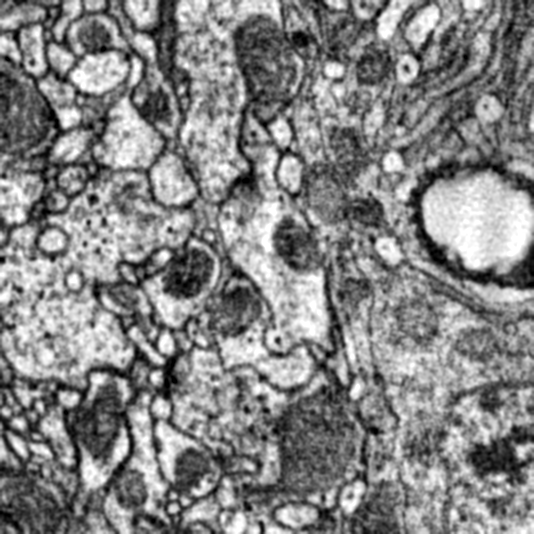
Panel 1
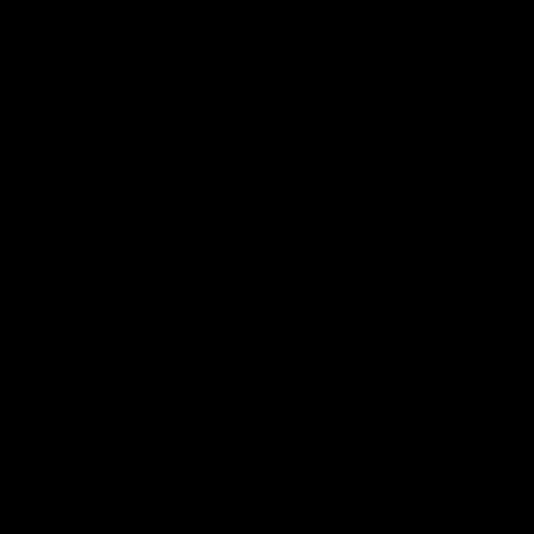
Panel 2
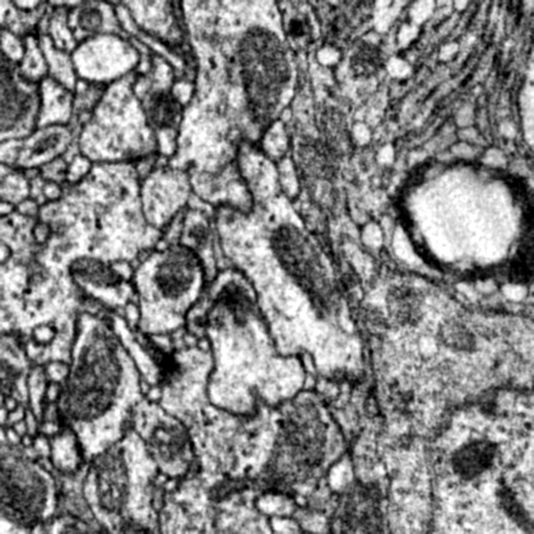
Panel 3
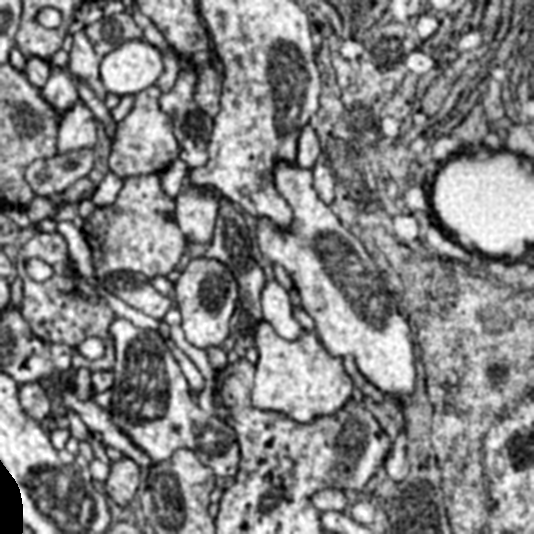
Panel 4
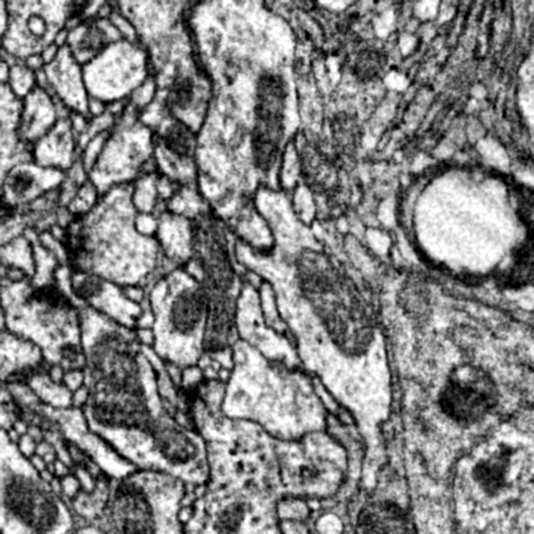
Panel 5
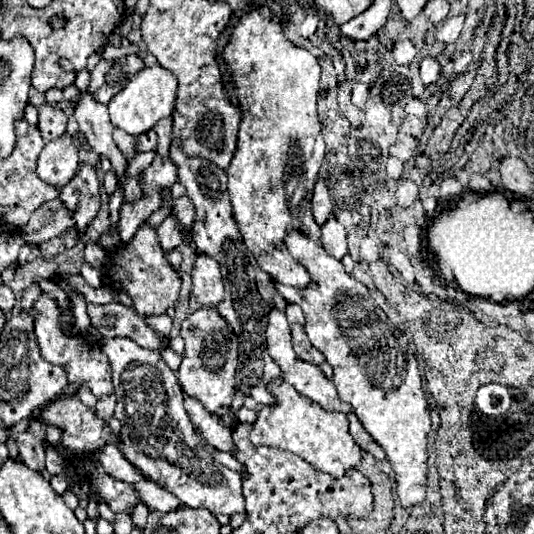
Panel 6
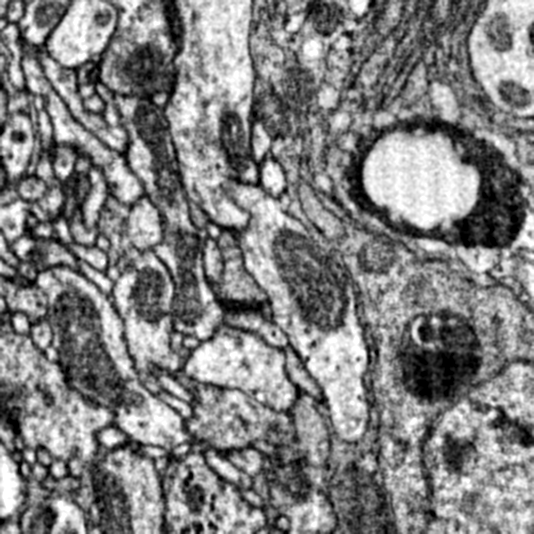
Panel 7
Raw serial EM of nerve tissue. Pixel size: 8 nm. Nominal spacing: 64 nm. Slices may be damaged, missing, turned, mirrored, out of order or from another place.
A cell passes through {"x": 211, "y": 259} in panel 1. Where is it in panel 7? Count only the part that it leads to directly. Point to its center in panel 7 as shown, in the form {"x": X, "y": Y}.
{"x": 143, "y": 296}

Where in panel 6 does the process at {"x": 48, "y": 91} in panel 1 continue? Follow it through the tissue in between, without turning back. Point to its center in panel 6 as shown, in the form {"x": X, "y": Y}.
{"x": 80, "y": 196}

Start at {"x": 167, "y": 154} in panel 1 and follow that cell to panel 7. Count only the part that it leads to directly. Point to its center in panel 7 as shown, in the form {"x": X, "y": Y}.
{"x": 144, "y": 224}

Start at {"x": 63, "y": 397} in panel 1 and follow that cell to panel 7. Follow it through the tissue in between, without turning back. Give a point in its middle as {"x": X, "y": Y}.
{"x": 40, "y": 332}

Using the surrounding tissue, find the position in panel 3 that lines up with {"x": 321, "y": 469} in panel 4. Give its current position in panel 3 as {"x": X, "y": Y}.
{"x": 268, "y": 468}

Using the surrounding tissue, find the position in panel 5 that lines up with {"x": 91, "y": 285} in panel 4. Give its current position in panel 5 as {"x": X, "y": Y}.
{"x": 66, "y": 291}

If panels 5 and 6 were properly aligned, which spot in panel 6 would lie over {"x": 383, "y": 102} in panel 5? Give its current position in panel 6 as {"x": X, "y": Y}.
{"x": 409, "y": 131}

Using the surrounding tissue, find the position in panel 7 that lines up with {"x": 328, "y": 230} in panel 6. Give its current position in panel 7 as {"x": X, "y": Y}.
{"x": 263, "y": 164}

